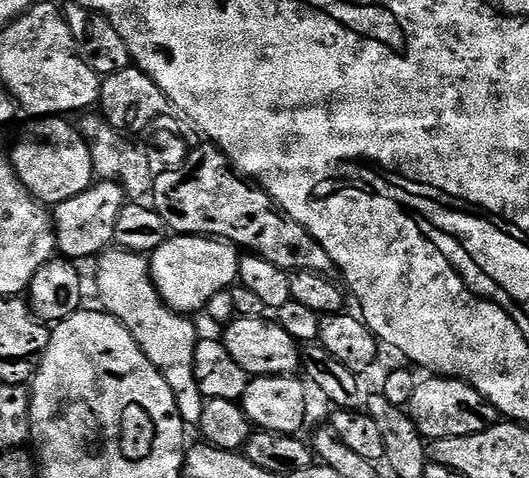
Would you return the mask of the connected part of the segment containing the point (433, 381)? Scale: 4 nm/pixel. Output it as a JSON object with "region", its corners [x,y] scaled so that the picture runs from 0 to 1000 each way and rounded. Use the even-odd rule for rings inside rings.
{"region":[[[815,785],[809,791],[809,797],[794,795],[786,803],[773,849],[781,885],[802,918],[824,923],[864,910],[902,910],[902,902],[917,902],[926,889],[945,887],[947,866],[883,799],[866,789],[836,785]]]}

